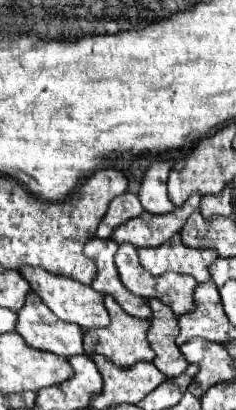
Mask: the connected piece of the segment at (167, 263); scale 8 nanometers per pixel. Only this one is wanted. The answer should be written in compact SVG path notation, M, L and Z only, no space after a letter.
M178 234L170 238L170 242L164 242L162 246L156 248L142 248L138 250L138 254L140 254L140 266L154 276L176 272L194 276L198 282L210 280L208 266L218 258L214 250L192 250L184 246Z

